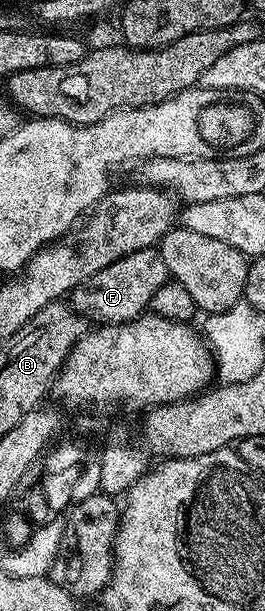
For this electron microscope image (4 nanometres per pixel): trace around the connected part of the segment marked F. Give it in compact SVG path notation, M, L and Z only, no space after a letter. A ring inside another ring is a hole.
M156 249L131 252L131 256L123 256L123 260L107 264L103 272L95 272L91 280L76 286L71 292L71 305L78 314L89 320L94 318L94 323L97 324L130 322L149 310L151 298L168 281L170 281L169 269L165 267L165 261Z

